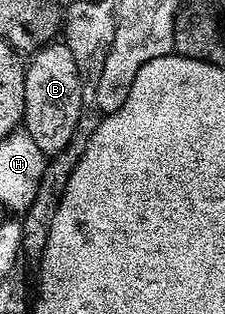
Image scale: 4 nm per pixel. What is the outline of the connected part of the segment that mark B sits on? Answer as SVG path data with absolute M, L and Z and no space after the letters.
M64 42L46 44L32 53L25 70L25 118L23 131L31 134L31 142L45 152L46 157L63 152L75 134L75 126L83 111L81 89L83 77L75 66L75 54Z

